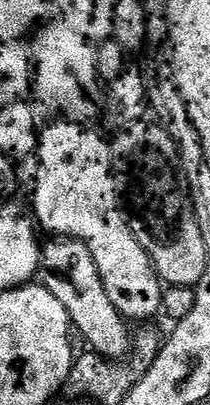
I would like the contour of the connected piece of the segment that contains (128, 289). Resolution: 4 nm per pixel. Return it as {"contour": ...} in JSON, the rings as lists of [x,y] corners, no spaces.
{"contour":[[[55,121],[55,122],[59,122],[59,123],[51,123],[51,124],[48,125],[47,128],[44,126],[42,128],[42,131],[41,131],[41,134],[40,134],[40,137],[39,137],[39,145],[38,145],[38,148],[37,148],[37,160],[39,159],[39,176],[37,176],[36,179],[35,179],[35,215],[33,214],[34,222],[36,224],[38,224],[38,226],[40,228],[42,228],[42,230],[43,230],[43,227],[44,227],[44,229],[47,230],[48,233],[49,233],[48,236],[62,237],[62,238],[65,238],[65,239],[78,239],[80,243],[85,244],[85,246],[90,249],[91,256],[93,257],[93,261],[95,262],[95,264],[97,265],[97,269],[99,270],[99,276],[101,277],[101,281],[105,285],[105,293],[109,293],[109,301],[113,301],[113,305],[116,307],[116,309],[119,310],[120,315],[122,315],[124,319],[126,319],[128,321],[134,321],[134,319],[143,319],[143,320],[139,320],[139,321],[154,320],[154,319],[151,319],[151,318],[153,318],[154,315],[158,313],[159,306],[161,306],[162,303],[163,303],[163,290],[165,290],[165,287],[164,287],[164,284],[161,282],[159,276],[156,275],[156,273],[155,273],[155,267],[151,263],[151,258],[147,256],[147,254],[145,253],[145,249],[139,243],[139,237],[138,237],[138,235],[135,234],[135,232],[133,230],[133,227],[132,227],[132,224],[129,222],[128,216],[125,214],[125,211],[124,211],[125,216],[123,216],[123,211],[122,211],[121,208],[119,208],[119,199],[118,199],[117,196],[115,196],[115,175],[114,175],[113,172],[111,172],[111,159],[113,160],[112,144],[110,142],[108,142],[108,140],[107,140],[107,143],[106,143],[106,141],[103,140],[102,137],[99,136],[97,132],[90,131],[90,129],[89,129],[90,126],[87,126],[87,125],[84,125],[84,124],[81,124],[81,123],[73,123],[73,122],[70,122],[70,121]]]}

